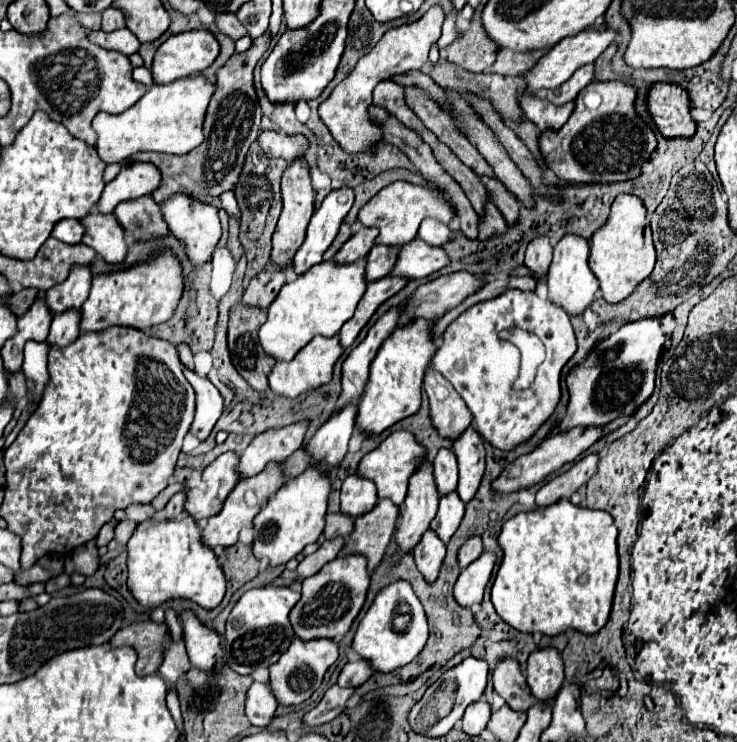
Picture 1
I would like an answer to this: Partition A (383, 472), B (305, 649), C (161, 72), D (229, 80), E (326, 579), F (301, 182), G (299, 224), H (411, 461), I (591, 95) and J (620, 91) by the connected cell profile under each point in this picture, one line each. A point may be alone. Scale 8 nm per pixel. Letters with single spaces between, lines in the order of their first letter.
A H
B
C
D
E
F G
I J

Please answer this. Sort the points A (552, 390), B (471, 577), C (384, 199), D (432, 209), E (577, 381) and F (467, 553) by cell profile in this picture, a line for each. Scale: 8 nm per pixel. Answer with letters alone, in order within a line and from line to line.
A
B
C D
E
F

